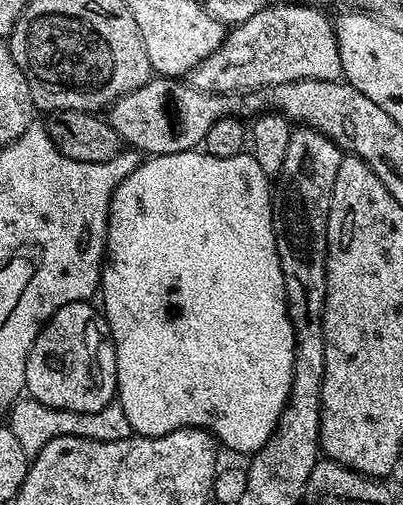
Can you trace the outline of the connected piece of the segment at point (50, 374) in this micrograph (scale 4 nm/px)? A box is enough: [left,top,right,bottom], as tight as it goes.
[25,302,117,412]

